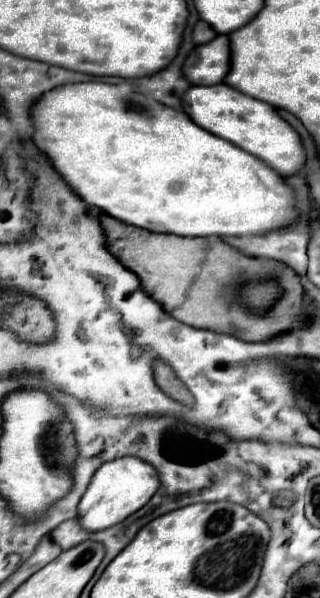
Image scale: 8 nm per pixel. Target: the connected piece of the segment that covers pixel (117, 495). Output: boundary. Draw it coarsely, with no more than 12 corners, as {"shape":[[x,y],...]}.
{"shape":[[102,463],[78,503],[78,523],[102,531],[156,493],[152,465]]}

